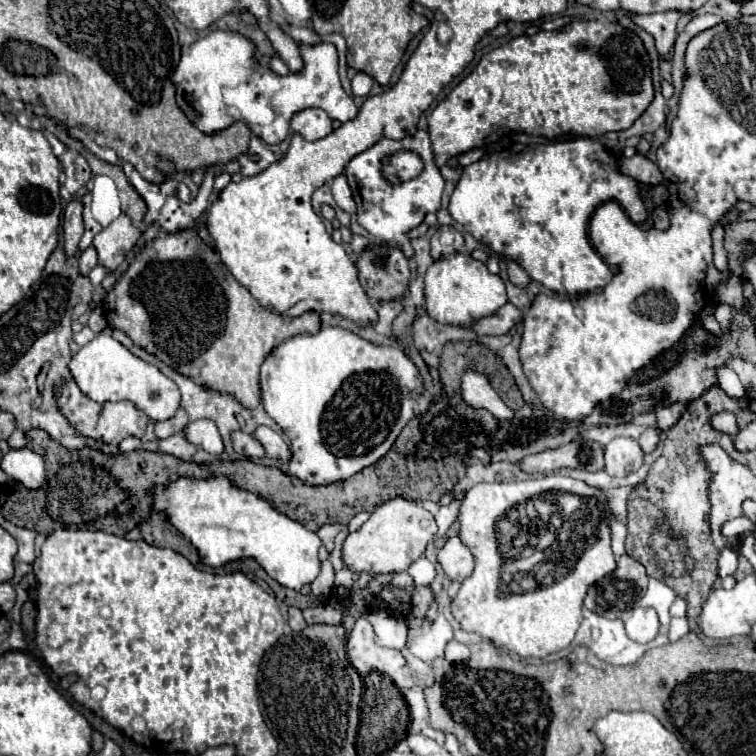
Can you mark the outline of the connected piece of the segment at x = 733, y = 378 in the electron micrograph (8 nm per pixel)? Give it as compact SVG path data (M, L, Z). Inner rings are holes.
M730 367L718 369L718 387L724 389L726 395L732 399L742 399L746 395L746 389L742 387L738 375Z

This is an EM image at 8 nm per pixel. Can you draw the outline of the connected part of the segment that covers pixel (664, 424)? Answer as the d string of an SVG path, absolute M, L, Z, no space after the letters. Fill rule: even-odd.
M681 402L675 403L670 407L658 407L658 409L654 409L656 415L658 415L658 427L666 431L666 429L669 429L678 422L685 409L685 404Z

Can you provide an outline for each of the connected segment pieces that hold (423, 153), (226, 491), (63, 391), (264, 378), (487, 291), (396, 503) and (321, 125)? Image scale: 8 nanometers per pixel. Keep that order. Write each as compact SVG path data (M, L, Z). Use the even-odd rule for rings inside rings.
M418 131L416 135L400 139L400 141L382 137L378 143L374 143L366 151L362 151L350 159L350 163L346 165L346 177L348 177L348 185L352 189L352 197L358 205L358 211L356 211L358 223L376 239L390 241L390 245L398 245L404 251L404 255L410 259L412 245L410 245L408 231L418 227L428 213L436 213L440 209L440 197L444 191L444 179L440 175L440 169L434 163L434 153L432 153L428 133ZM400 149L412 149L412 151L420 153L420 157L424 159L424 171L412 181L404 181L402 185L390 185L382 177L380 161L384 155L396 153Z
M226 477L178 479L168 487L154 487L154 509L166 513L172 525L196 545L202 561L220 567L240 557L254 557L260 567L282 587L300 591L320 573L318 549L322 541L304 525L278 513L268 501L234 487Z
M72 379L64 381L64 385L60 385L58 405L60 405L60 411L68 417L68 421L72 421L74 429L76 429L80 435L94 437L94 439L100 439L100 441L104 441L104 443L114 443L114 445L118 445L118 443L120 443L124 437L128 437L128 435L142 437L142 435L144 435L144 429L146 429L146 423L148 423L146 413L140 411L134 403L130 403L130 401L96 403L96 401L92 401L90 397L86 397Z
M322 327L318 333L302 333L302 335L294 335L290 339L286 339L284 343L280 343L276 349L272 349L270 357L266 357L266 361L262 363L262 371L260 371L260 387L262 387L262 403L266 413L280 425L280 429L290 437L292 441L292 449L296 451L296 457L290 459L290 469L288 473L300 477L302 481L308 481L308 485L328 485L334 481L342 481L352 477L354 473L362 471L364 467L376 463L382 455L388 453L388 449L394 445L396 437L400 435L402 427L414 417L414 399L420 391L424 391L424 381L420 377L418 367L412 363L412 359L406 355L406 351L402 347L390 347L390 345L376 345L372 341L366 341L364 337L342 329L342 327Z
M464 253L442 257L430 265L430 269L426 271L424 295L426 295L426 311L432 319L436 319L438 323L462 327L470 325L480 317L496 313L496 309L508 303L506 285L500 279L500 275L490 273L482 261L476 261Z
M396 497L382 505L378 505L370 519L354 533L348 535L342 547L344 563L360 573L400 573L406 571L426 549L428 541L436 535L438 525L430 511L426 511L420 503Z
M310 107L294 113L290 119L290 129L292 133L302 135L306 141L316 141L332 133L332 121L322 109Z

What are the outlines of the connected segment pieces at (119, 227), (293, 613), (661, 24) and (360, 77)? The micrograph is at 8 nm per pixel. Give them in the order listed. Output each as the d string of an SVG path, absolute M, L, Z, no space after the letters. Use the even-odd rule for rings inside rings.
M122 213L116 221L104 227L92 241L92 245L98 251L98 263L114 271L124 261L126 253L136 245L140 235L142 229L126 213Z
M290 607L288 609L288 623L290 623L290 627L294 631L302 631L308 625L306 619L304 619L304 615L302 615L302 611L298 607Z
M666 11L666 13L648 13L648 15L632 15L632 21L650 33L656 41L656 49L662 59L668 59L670 47L676 41L676 21L683 15L678 11Z
M358 71L356 77L352 79L352 91L354 91L354 95L358 95L358 97L368 95L370 89L372 89L372 83L374 83L374 79L368 73Z

